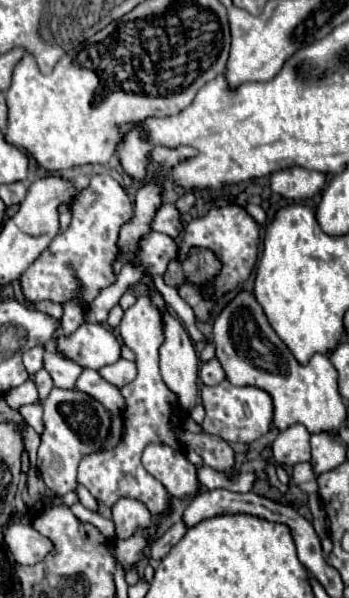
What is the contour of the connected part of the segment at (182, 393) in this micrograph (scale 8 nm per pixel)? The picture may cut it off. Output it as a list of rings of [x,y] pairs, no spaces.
[[[152,292],[152,302],[164,312],[164,334],[166,340],[160,348],[160,372],[166,382],[166,386],[176,394],[176,402],[180,408],[190,412],[198,404],[198,356],[194,350],[194,342],[190,340],[186,328],[166,310],[166,302],[160,292]]]

